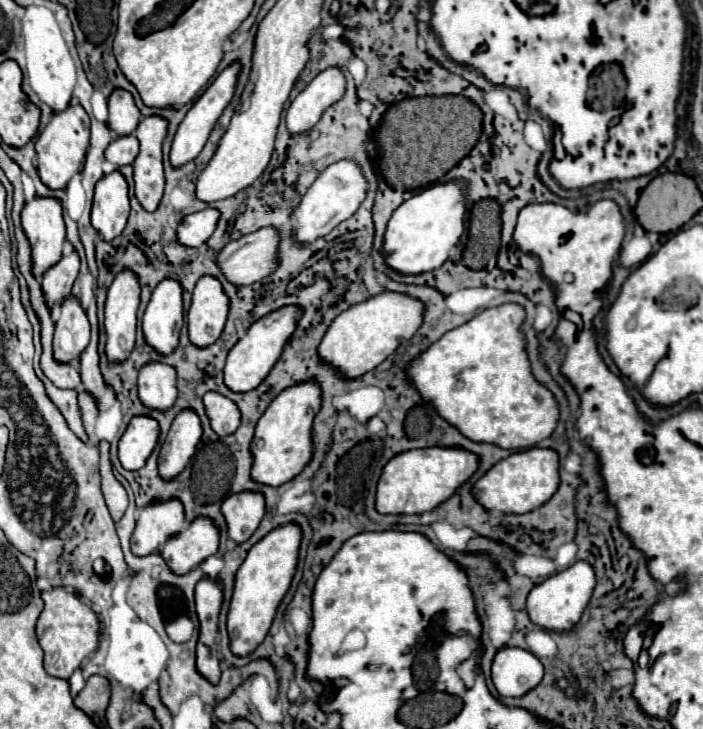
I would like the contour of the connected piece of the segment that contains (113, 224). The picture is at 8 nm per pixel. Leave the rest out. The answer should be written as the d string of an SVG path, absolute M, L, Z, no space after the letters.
M114 170L100 178L94 192L92 204L92 226L104 236L104 240L114 240L122 234L130 214L128 182L120 170Z

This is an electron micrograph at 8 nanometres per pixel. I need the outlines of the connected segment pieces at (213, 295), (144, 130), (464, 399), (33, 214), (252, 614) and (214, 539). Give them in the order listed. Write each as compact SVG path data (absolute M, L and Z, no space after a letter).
M202 276L194 288L192 294L192 306L188 310L188 334L192 344L196 346L208 346L212 342L216 342L224 330L226 318L228 318L228 310L230 310L230 298L222 288L222 282L214 276Z
M158 114L142 118L134 132L140 140L140 154L134 160L136 198L148 212L154 212L164 196L166 178L164 178L162 142L166 138L166 132L168 132L168 120Z
M514 302L482 310L462 326L446 332L410 366L410 378L414 378L422 398L434 402L442 418L458 426L470 440L524 450L548 438L558 426L560 404L532 374L526 334L522 332L524 320L524 308Z
M36 196L22 210L22 228L32 244L34 276L40 278L64 252L66 224L62 202L58 198Z
M288 522L268 532L260 542L256 542L250 548L246 560L236 572L234 594L228 612L228 632L230 632L234 654L246 656L266 638L272 620L276 616L278 604L282 602L296 574L300 542L302 542L302 528L296 522Z
M198 516L188 524L188 528L166 540L162 546L162 556L174 572L184 574L208 556L216 554L218 542L220 530L214 520L208 516Z

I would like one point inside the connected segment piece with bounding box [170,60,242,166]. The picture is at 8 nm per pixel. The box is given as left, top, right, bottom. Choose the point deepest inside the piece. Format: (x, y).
(192, 134)

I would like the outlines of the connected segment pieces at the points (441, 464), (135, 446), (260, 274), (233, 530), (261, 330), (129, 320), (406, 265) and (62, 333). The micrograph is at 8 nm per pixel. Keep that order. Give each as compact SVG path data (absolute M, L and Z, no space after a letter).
M430 446L394 456L382 470L376 488L380 514L420 514L446 502L480 466L480 458L460 446Z
M134 416L120 438L118 458L126 470L140 470L160 438L160 424L152 416Z
M266 226L258 232L246 234L222 248L222 254L218 254L218 264L224 272L224 276L234 284L254 284L268 274L272 274L280 264L280 232L274 226Z
M238 492L222 502L222 514L228 522L228 534L236 542L248 540L266 514L262 492Z
M296 304L282 306L282 308L274 310L274 312L270 312L268 316L256 320L248 328L248 332L234 344L234 348L230 350L230 354L226 358L226 366L224 366L224 382L234 392L254 390L266 380L266 376L270 374L270 370L278 362L278 358L282 356L282 350L284 350L286 342L292 338L294 330L296 330L298 314L302 314L300 306L296 306Z
M120 270L108 288L108 298L106 298L106 308L104 308L104 328L106 328L106 354L108 360L112 362L122 362L128 358L128 354L134 348L136 340L136 312L140 306L140 278L134 270Z
M456 178L448 182L438 182L434 186L426 186L402 206L398 206L388 222L384 236L386 264L402 274L422 274L442 266L448 260L450 250L460 242L460 236L464 232L466 196L466 182Z
M76 296L64 298L54 332L54 356L58 362L76 360L90 342L90 322Z

